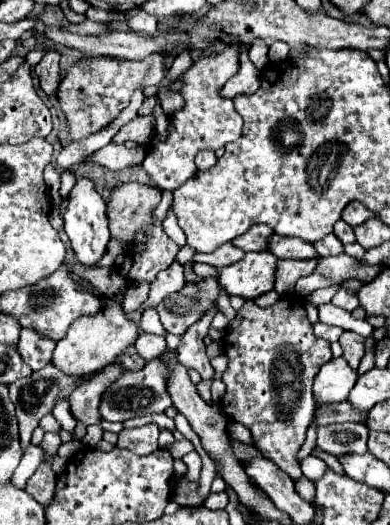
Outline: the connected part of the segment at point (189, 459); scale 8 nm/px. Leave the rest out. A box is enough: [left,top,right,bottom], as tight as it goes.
[182,451,202,481]

